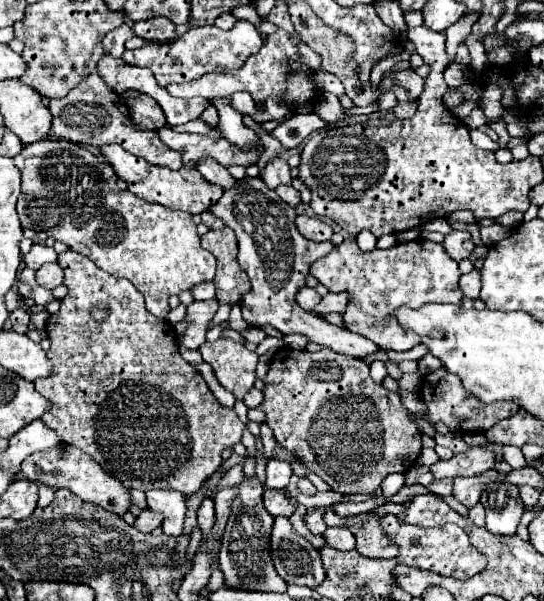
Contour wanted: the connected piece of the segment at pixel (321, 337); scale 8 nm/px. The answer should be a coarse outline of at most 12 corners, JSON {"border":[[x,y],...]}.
{"border":[[259,177],[209,209],[237,235],[243,319],[351,357],[379,347],[321,329],[295,295],[335,247],[309,241]]}

